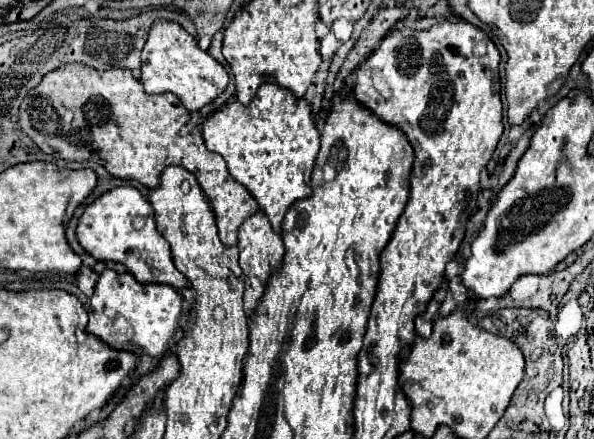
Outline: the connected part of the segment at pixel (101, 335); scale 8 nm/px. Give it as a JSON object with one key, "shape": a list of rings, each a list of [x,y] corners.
{"shape":[[[103,270],[95,284],[95,294],[89,300],[87,332],[95,334],[99,340],[103,340],[107,346],[115,350],[127,350],[135,354],[149,354],[161,358],[167,352],[167,342],[173,340],[175,336],[179,316],[181,316],[181,296],[175,288],[167,284],[141,284],[129,272],[117,274],[115,270]]]}

